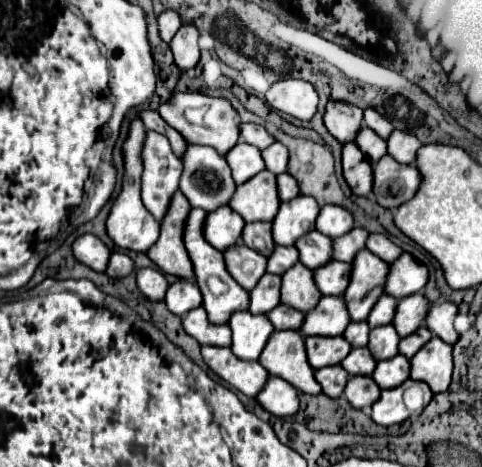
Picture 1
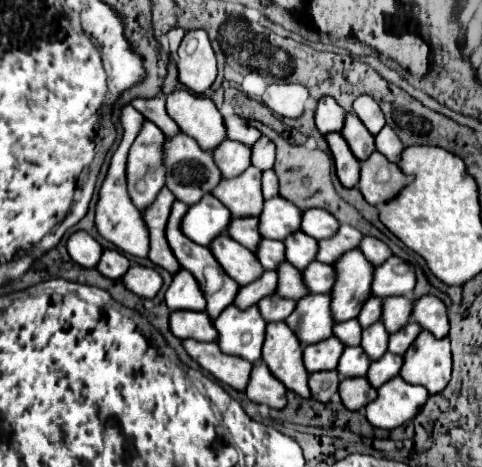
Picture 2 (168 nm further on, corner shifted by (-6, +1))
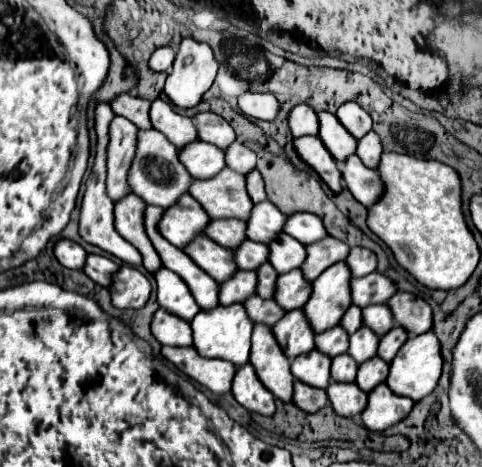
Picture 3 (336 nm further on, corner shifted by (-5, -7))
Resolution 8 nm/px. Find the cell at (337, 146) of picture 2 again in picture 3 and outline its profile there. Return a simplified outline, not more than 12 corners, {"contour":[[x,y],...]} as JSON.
{"contour":[[319,136],[295,138],[299,156],[337,194],[341,170]]}

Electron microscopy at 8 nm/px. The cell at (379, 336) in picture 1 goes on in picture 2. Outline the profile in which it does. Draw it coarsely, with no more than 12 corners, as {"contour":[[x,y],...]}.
{"contour":[[376,322],[364,328],[360,346],[370,360],[386,352],[388,332]]}

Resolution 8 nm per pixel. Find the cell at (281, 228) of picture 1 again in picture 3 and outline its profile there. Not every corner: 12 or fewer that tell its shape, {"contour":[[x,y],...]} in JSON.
{"contour":[[269,200],[253,206],[247,238],[269,244],[287,216]]}

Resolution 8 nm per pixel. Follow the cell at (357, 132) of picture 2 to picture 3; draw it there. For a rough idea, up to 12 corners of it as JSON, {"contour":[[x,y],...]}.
{"contour":[[319,112],[319,138],[337,162],[355,154],[353,138],[339,118]]}

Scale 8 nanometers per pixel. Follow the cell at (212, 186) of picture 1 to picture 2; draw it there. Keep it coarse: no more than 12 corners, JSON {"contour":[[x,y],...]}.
{"contour":[[184,132],[166,136],[166,188],[196,204],[220,182],[210,152]]}

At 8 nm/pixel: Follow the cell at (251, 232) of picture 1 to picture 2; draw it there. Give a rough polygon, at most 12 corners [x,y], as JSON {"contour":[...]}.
{"contour":[[232,218],[226,234],[254,252],[258,218]]}

